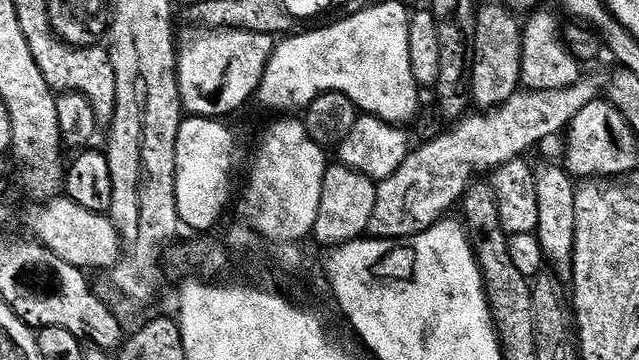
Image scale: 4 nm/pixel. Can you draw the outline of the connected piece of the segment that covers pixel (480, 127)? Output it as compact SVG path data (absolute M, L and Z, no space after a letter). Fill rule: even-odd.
M582 77L573 87L564 89L554 89L553 91L529 91L521 89L515 91L505 103L498 104L497 107L487 108L480 115L465 114L464 118L453 122L449 131L444 131L441 135L433 137L429 143L424 143L420 148L409 150L408 156L404 158L402 164L394 174L383 180L377 186L376 200L374 201L374 211L368 222L367 234L377 239L399 239L409 235L417 235L427 227L432 227L440 221L451 209L452 206L459 204L464 198L464 191L469 183L479 173L491 172L493 169L501 167L506 161L521 158L531 149L535 143L540 143L543 139L548 139L551 135L556 135L565 130L572 122L575 115L590 101L598 97L596 83L588 77Z

